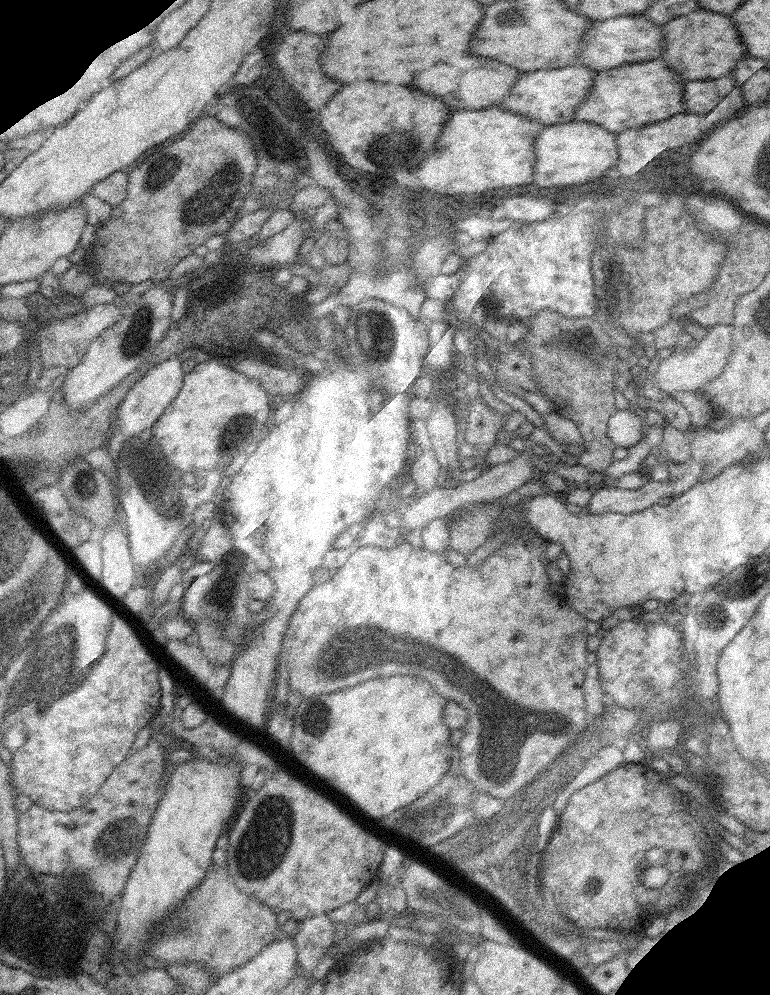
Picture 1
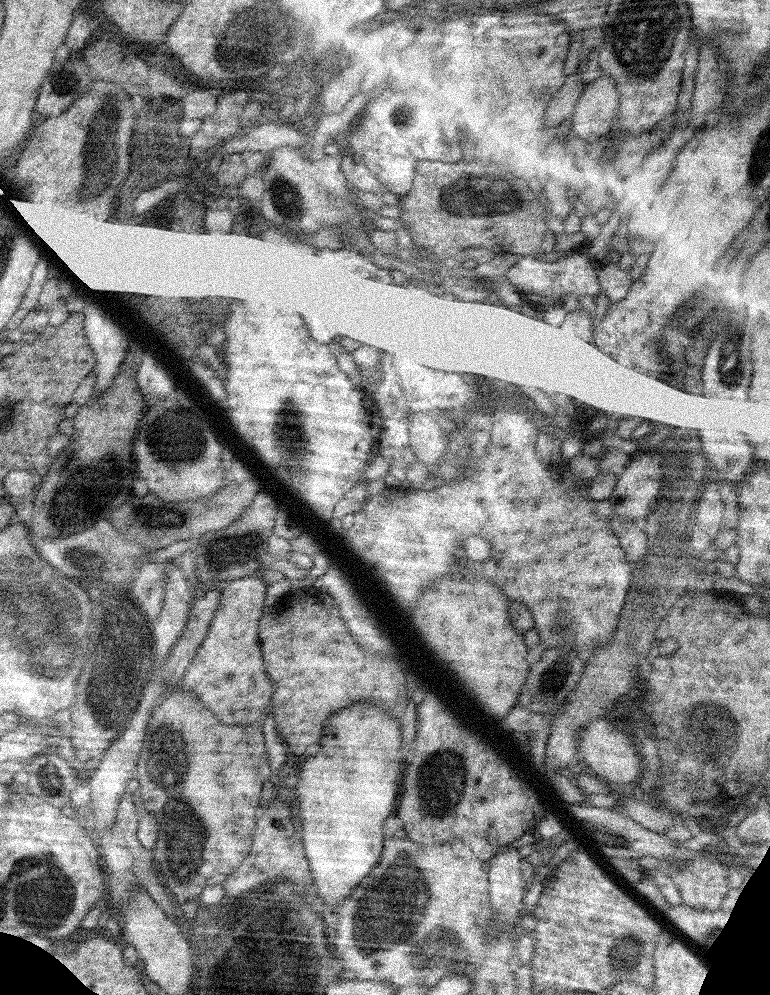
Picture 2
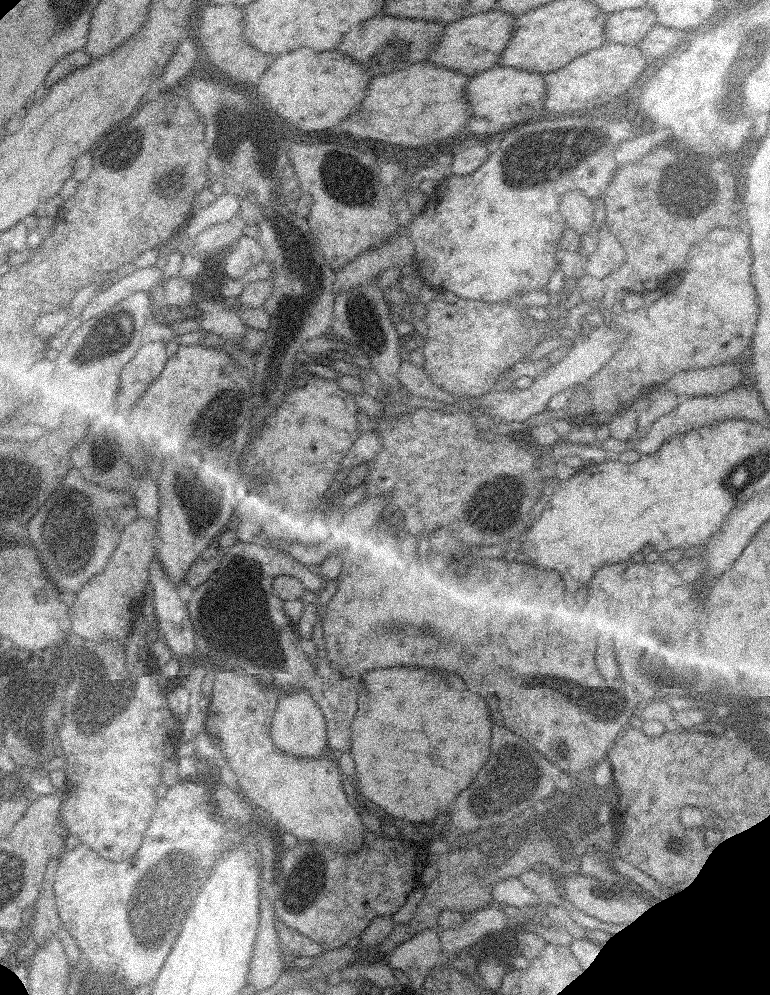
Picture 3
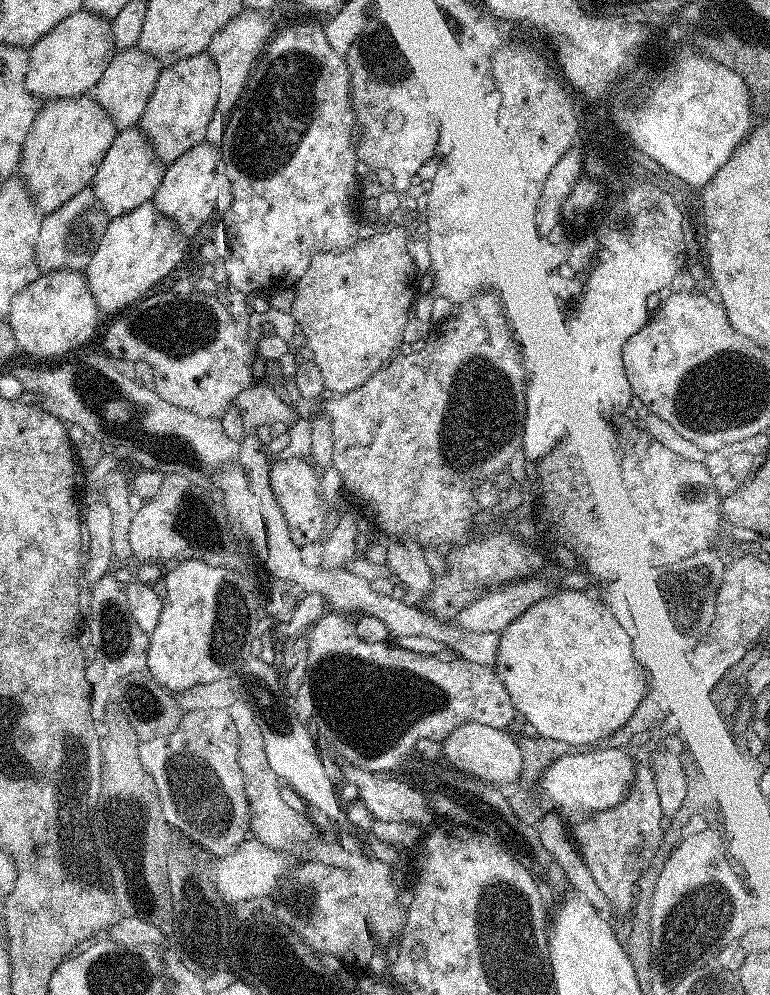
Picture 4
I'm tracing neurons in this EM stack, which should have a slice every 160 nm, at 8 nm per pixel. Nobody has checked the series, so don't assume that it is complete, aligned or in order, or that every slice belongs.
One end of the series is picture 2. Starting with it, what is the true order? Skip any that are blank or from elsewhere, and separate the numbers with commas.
2, 1, 3, 4

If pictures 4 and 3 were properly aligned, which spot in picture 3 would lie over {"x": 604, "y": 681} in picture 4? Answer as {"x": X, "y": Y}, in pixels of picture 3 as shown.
{"x": 431, "y": 790}

